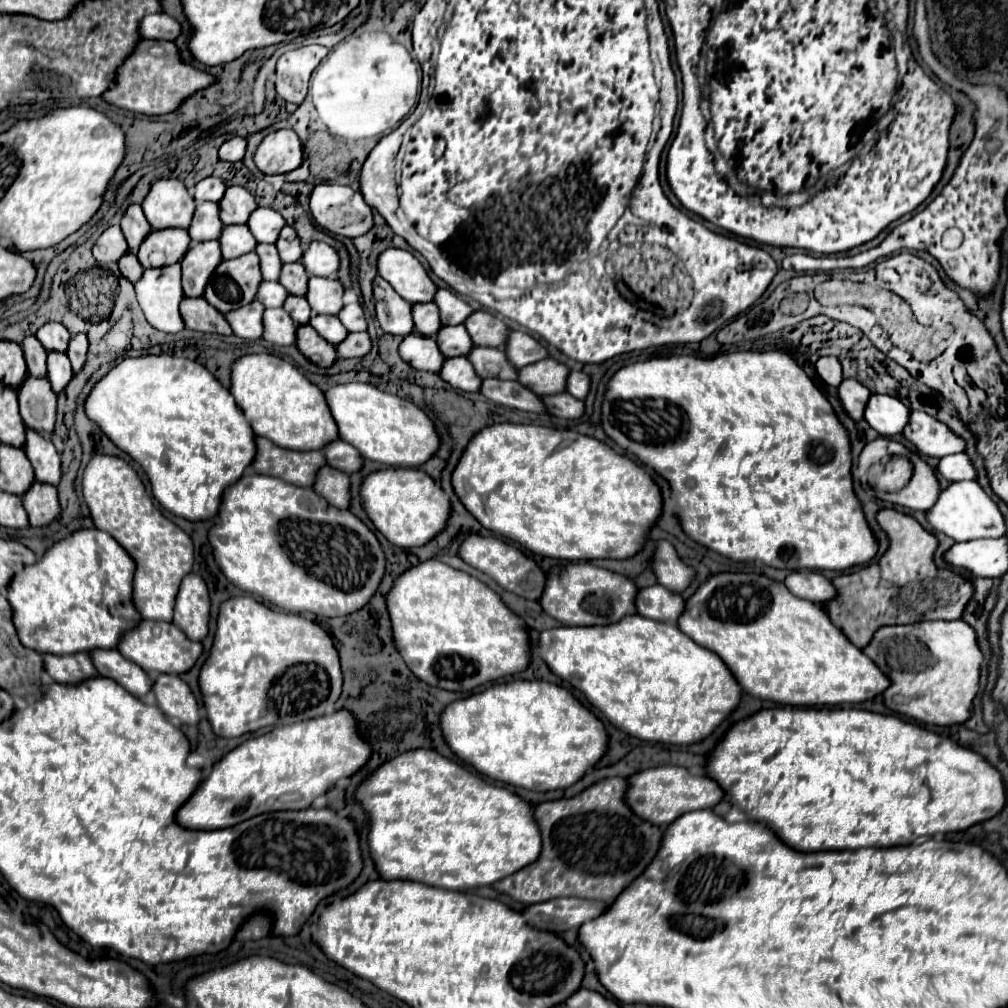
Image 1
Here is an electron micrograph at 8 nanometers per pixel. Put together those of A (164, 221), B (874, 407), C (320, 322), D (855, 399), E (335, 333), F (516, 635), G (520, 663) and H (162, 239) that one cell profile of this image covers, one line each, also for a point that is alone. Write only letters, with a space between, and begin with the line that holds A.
A
B
C E
D
F G
H

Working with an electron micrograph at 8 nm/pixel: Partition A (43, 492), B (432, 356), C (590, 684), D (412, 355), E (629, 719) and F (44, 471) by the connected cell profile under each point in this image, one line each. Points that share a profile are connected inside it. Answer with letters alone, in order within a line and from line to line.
A
B D
C E
F

